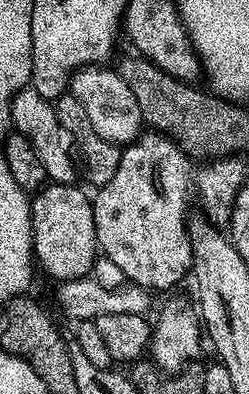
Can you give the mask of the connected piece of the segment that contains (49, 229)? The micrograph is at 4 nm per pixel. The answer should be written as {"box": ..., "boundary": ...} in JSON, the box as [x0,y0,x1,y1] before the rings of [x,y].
{"box":[30,183,97,282],"boundary":[[[48,183],[30,198],[31,203],[31,243],[33,257],[51,277],[56,277],[56,282],[72,281],[88,276],[91,268],[95,266],[97,256],[97,242],[95,240],[95,220],[93,219],[93,201],[90,196],[79,190],[78,184],[57,185]]]}

